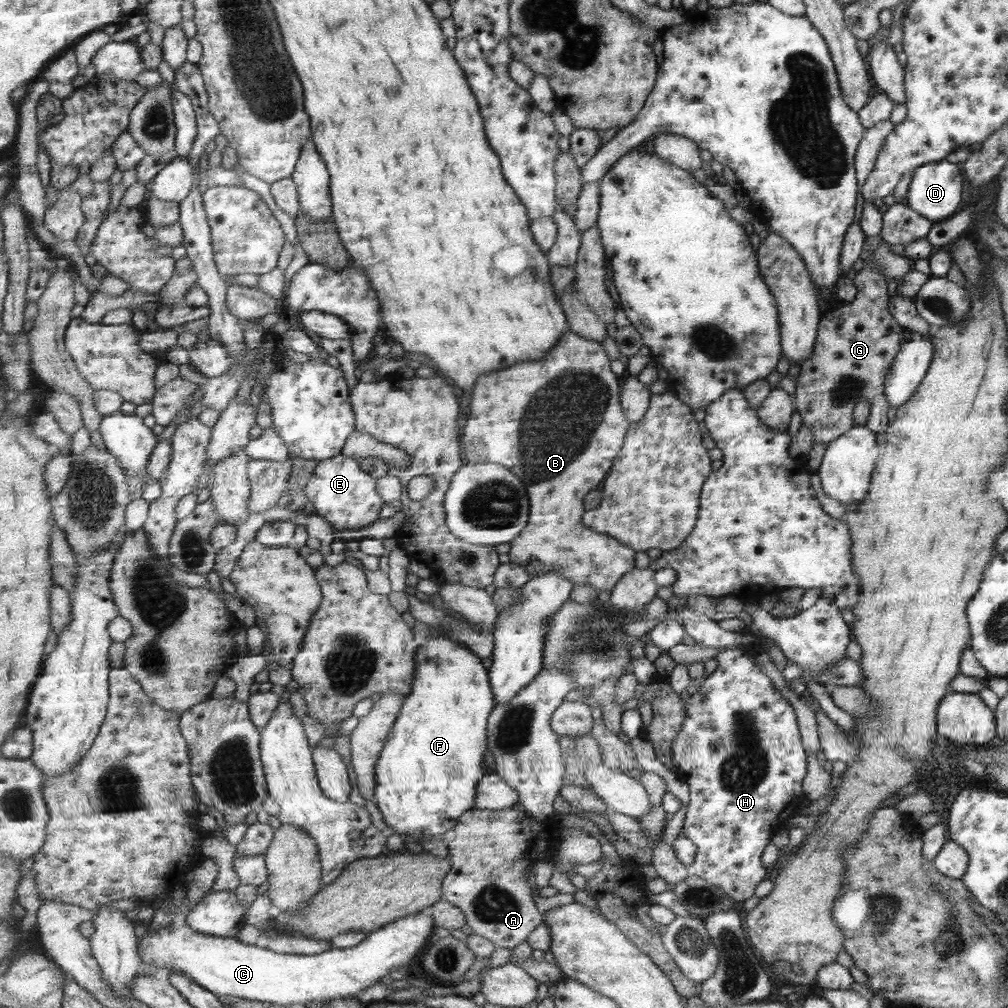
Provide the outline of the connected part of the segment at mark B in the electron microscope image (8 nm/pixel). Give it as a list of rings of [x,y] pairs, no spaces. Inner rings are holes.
[[[567,329],[564,336],[560,338],[558,345],[549,350],[547,358],[541,358],[537,362],[521,362],[519,366],[513,366],[509,370],[499,370],[493,374],[484,374],[477,378],[475,386],[472,388],[472,401],[470,404],[470,416],[463,428],[462,445],[465,446],[465,458],[467,463],[487,463],[493,462],[509,468],[527,486],[530,499],[530,520],[524,532],[511,542],[509,559],[532,572],[532,578],[548,573],[549,571],[559,571],[574,582],[574,586],[587,583],[594,586],[598,592],[607,590],[612,592],[615,585],[635,568],[635,554],[637,551],[631,547],[611,539],[608,535],[599,534],[584,526],[585,500],[593,490],[601,487],[608,478],[615,464],[616,458],[624,448],[626,438],[632,422],[625,417],[625,409],[622,406],[622,389],[624,377],[621,377],[611,370],[611,360],[607,357],[605,348],[601,342],[595,342],[591,338],[585,338],[576,331]]]

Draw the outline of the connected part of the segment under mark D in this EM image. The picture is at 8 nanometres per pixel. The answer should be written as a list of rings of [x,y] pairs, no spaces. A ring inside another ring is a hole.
[[[946,160],[932,162],[927,165],[918,166],[913,170],[910,183],[907,187],[905,204],[923,215],[932,223],[945,220],[947,216],[952,216],[961,202],[961,172],[957,168],[957,163],[949,164]]]

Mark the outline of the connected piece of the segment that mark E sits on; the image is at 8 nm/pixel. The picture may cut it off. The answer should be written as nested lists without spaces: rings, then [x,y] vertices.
[[[343,453],[317,464],[311,482],[307,485],[306,494],[317,514],[339,531],[359,530],[375,522],[385,506],[383,497],[379,495],[377,479],[361,469],[357,458],[345,456]]]

